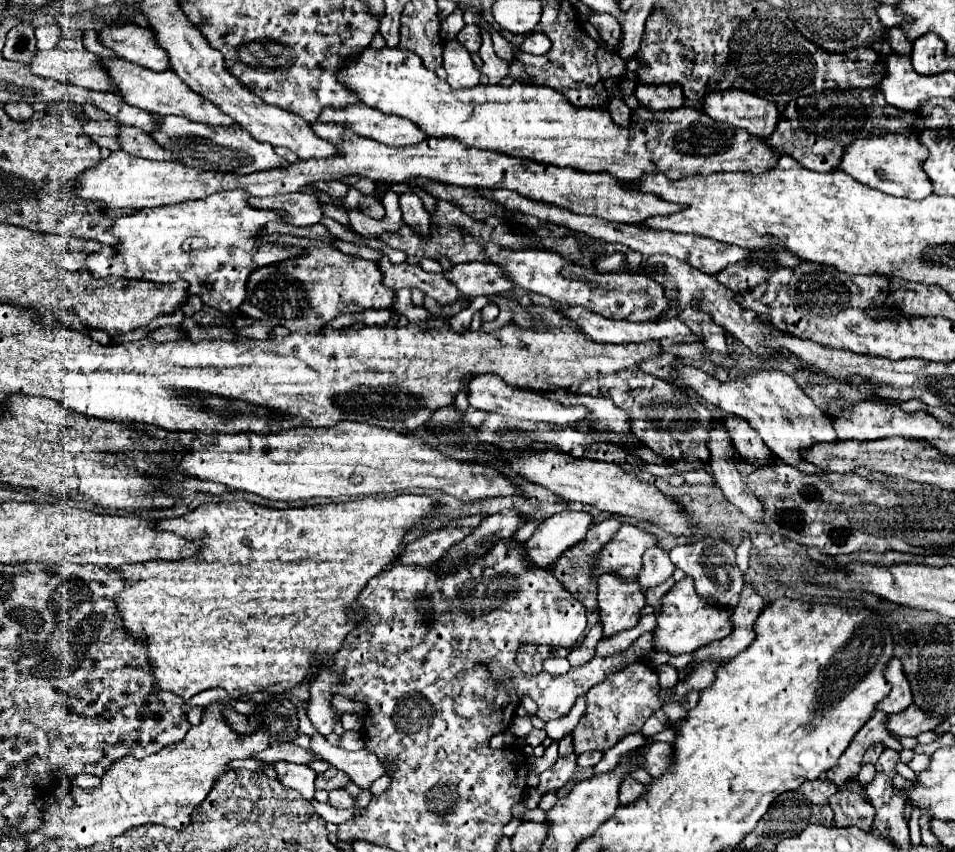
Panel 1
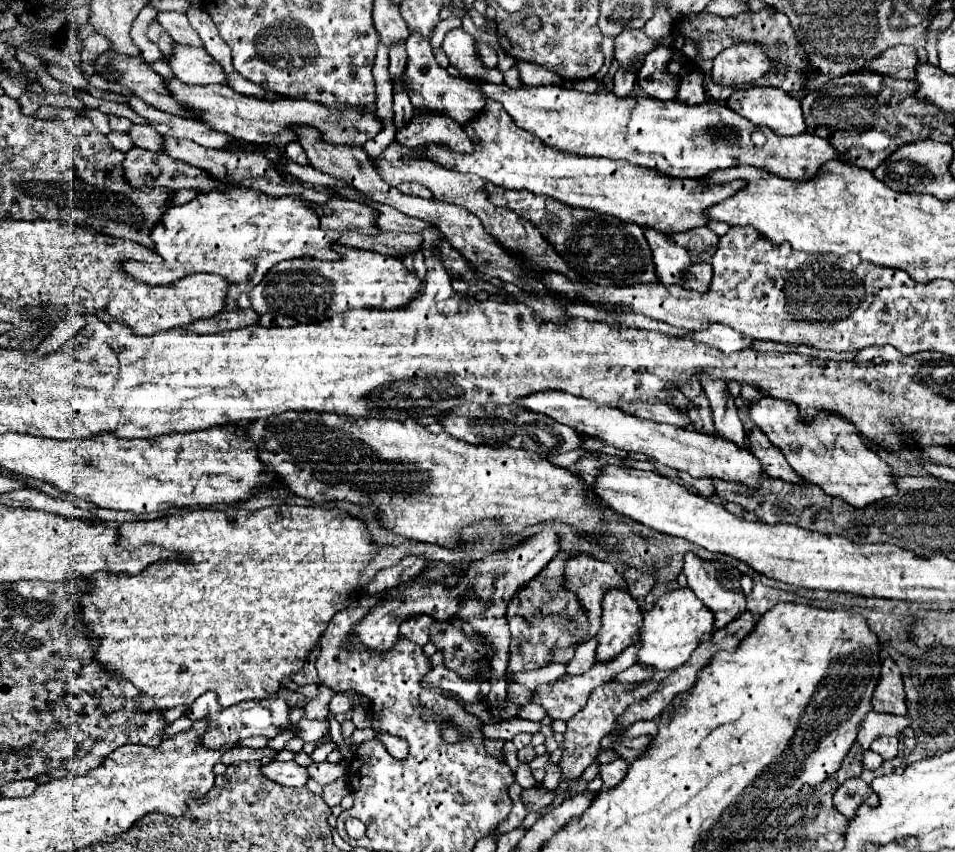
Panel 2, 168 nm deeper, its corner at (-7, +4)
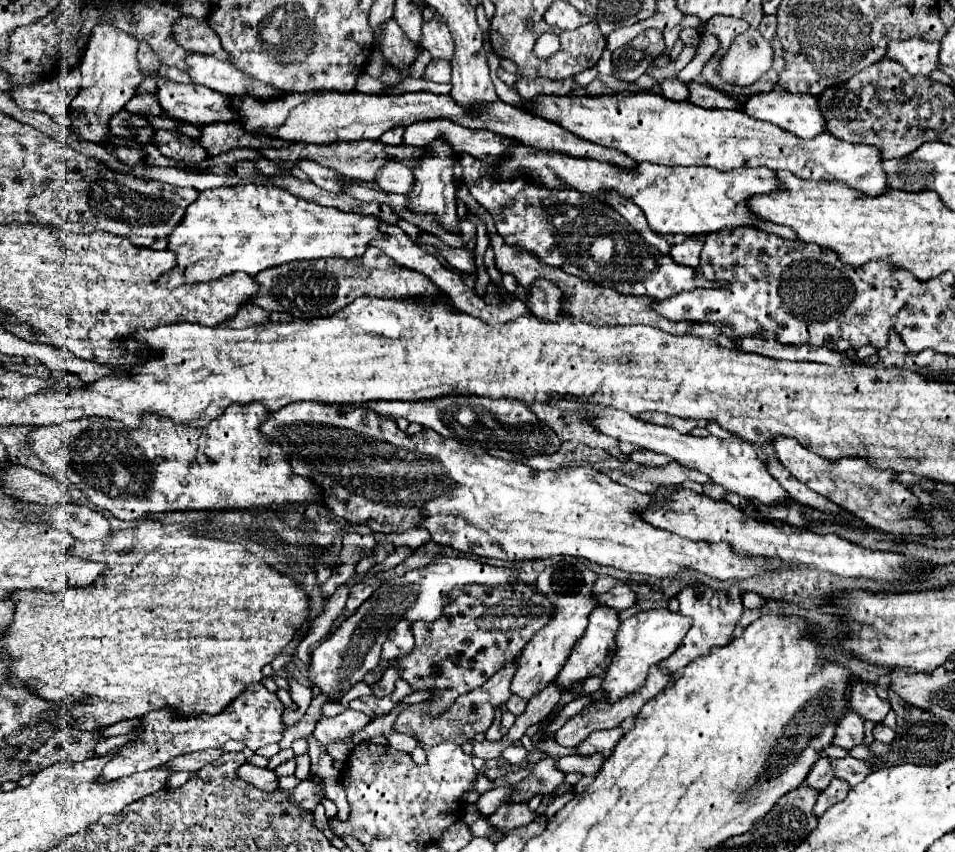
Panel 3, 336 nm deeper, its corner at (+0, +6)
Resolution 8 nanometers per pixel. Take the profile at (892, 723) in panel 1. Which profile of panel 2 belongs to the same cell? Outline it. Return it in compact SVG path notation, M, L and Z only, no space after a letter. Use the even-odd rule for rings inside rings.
M869 711L865 723L861 725L857 741L863 749L869 749L873 739L881 735L899 735L905 727L911 727L909 715L891 715L891 713L877 713Z

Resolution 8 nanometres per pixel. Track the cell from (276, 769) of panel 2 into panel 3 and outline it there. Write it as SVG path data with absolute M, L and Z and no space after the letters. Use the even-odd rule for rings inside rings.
M244 763L238 767L236 775L242 781L246 781L252 787L258 787L262 791L276 791L278 789L278 777L270 769L260 769L260 767L254 767L250 763Z

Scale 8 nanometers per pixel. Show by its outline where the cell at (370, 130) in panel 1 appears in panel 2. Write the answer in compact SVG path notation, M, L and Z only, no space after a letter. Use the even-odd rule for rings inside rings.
M415 113L409 125L403 125L401 129L395 131L395 141L409 149L425 143L439 143L465 153L473 149L469 143L469 137L465 135L463 127L457 121L445 119L445 115L433 115L433 113L423 113L423 115Z

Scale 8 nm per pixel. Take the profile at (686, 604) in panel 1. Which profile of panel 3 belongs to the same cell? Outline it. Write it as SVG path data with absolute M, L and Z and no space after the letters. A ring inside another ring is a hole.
M650 609L642 611L626 621L622 621L618 633L616 633L616 647L612 661L604 673L604 681L600 685L600 691L604 693L606 701L618 701L622 695L636 691L646 681L648 669L652 665L658 665L660 661L668 659L680 645L682 637L690 629L688 617L678 617L676 613L670 613L668 609Z

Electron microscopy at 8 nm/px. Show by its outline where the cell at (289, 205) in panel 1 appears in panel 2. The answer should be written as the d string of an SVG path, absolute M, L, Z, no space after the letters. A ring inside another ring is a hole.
M335 195L323 205L313 205L319 213L321 229L331 231L345 231L345 229L361 229L365 235L377 235L377 227L373 223L373 211L353 199L343 199Z

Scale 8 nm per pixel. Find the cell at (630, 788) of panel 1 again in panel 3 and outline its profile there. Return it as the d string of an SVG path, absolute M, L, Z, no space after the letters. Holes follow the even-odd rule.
M568 755L556 759L556 767L562 773L580 773L584 777L594 777L600 771L602 763L602 755Z

